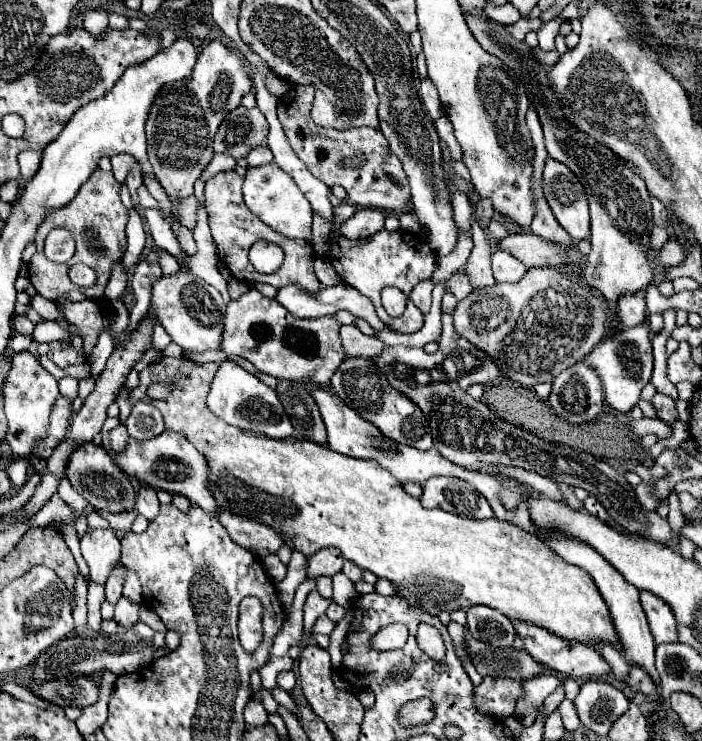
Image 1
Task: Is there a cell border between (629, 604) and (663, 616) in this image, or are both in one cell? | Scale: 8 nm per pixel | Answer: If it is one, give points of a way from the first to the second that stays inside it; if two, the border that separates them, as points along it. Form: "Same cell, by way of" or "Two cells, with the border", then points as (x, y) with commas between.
Two cells, with the border (640, 590), (639, 597), (641, 607), (643, 608), (645, 615), (647, 616), (647, 621), (649, 627), (651, 628), (651, 633), (656, 644)

